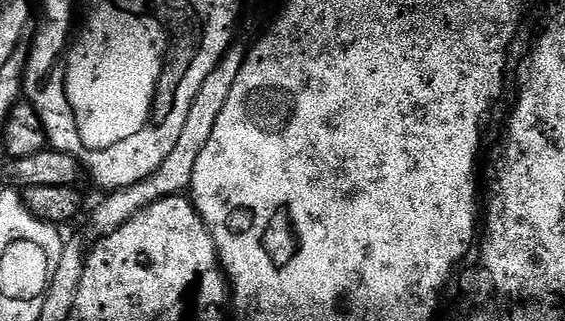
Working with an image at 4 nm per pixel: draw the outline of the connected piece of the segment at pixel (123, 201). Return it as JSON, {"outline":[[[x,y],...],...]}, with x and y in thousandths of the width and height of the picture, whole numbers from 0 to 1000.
{"outline":[[[416,128],[393,174],[391,190],[379,212],[375,231],[363,246],[359,268],[347,305],[342,308],[340,333],[333,349],[331,377],[319,411],[319,433],[304,461],[304,480],[285,508],[278,533],[248,570],[237,570],[230,583],[211,586],[204,598],[189,601],[184,623],[168,648],[159,679],[159,710],[170,741],[204,726],[212,704],[232,685],[248,654],[288,623],[294,614],[313,611],[335,595],[340,567],[340,542],[345,539],[347,502],[354,477],[375,430],[375,411],[382,393],[382,371],[389,361],[396,321],[409,299],[411,265],[425,231],[430,193],[435,187],[437,140]]]}

